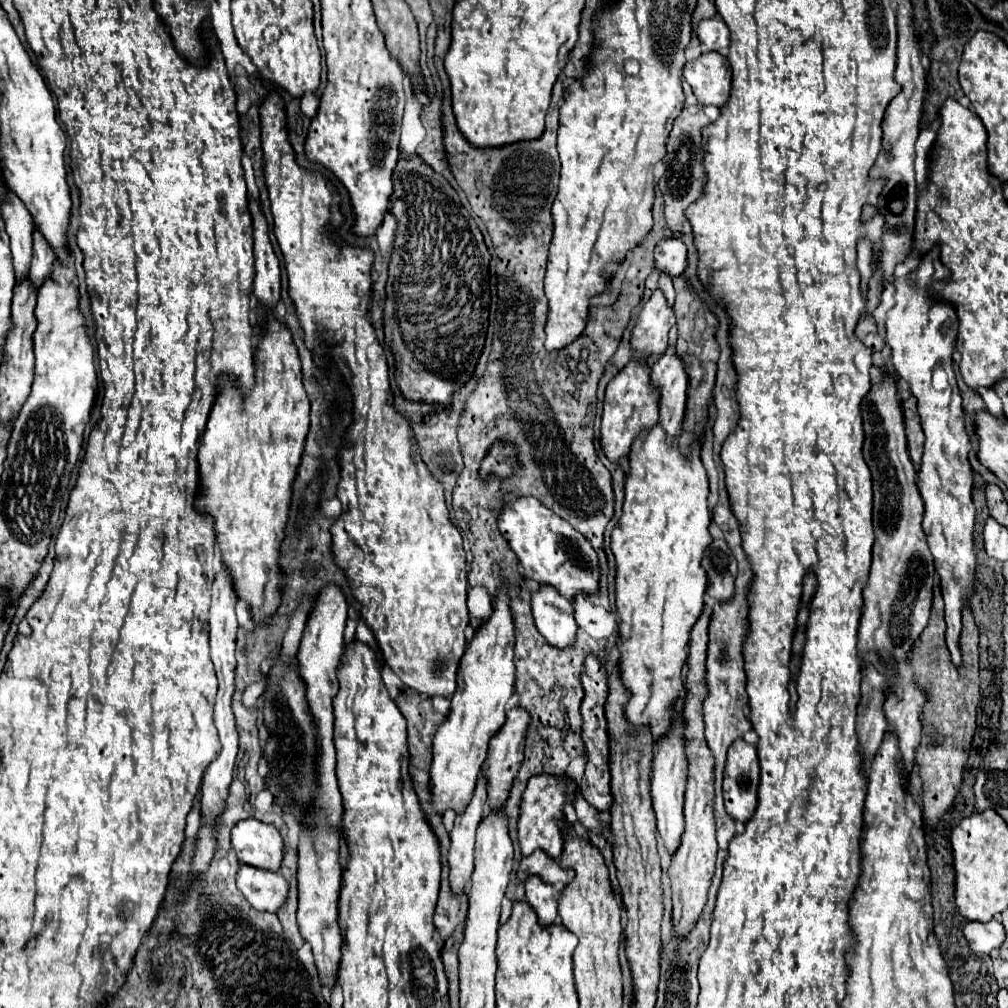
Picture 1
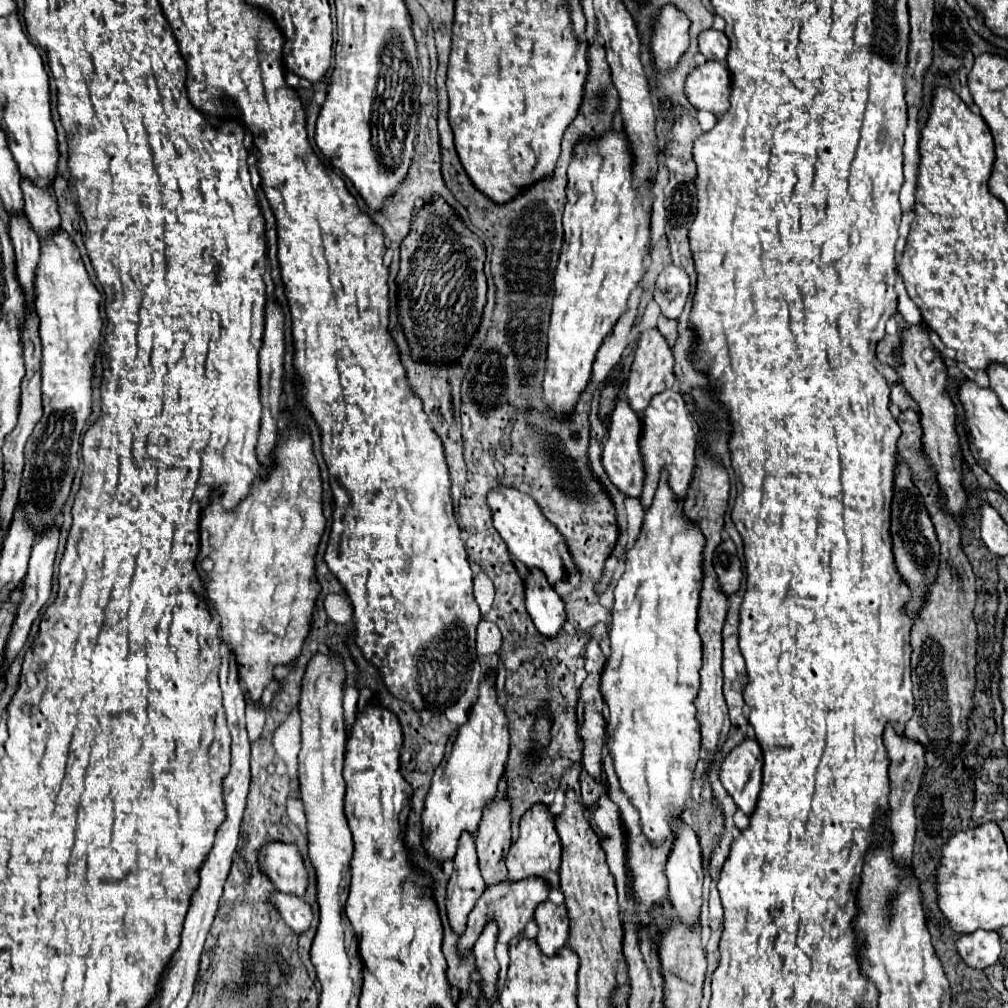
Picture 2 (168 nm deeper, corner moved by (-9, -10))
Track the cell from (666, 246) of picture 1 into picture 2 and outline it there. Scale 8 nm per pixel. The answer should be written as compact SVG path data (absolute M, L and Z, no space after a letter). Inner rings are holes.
M668 265L656 279L654 301L668 319L678 319L690 293L690 279L682 267Z

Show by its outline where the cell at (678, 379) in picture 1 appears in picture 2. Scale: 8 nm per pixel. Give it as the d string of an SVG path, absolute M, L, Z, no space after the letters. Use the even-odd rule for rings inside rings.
M664 391L656 395L642 415L644 415L642 417L644 429L642 429L642 439L640 439L640 455L642 455L646 477L644 477L644 489L640 495L640 503L646 511L658 487L662 471L668 473L666 481L672 493L676 493L676 501L684 501L688 487L692 483L692 473L696 469L696 457L694 457L696 433L694 433L694 425L690 419L690 411L678 391Z

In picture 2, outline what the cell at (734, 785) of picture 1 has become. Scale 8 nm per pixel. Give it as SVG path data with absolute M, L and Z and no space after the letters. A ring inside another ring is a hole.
M746 737L722 759L720 781L734 803L750 815L762 785L762 749L756 739Z

